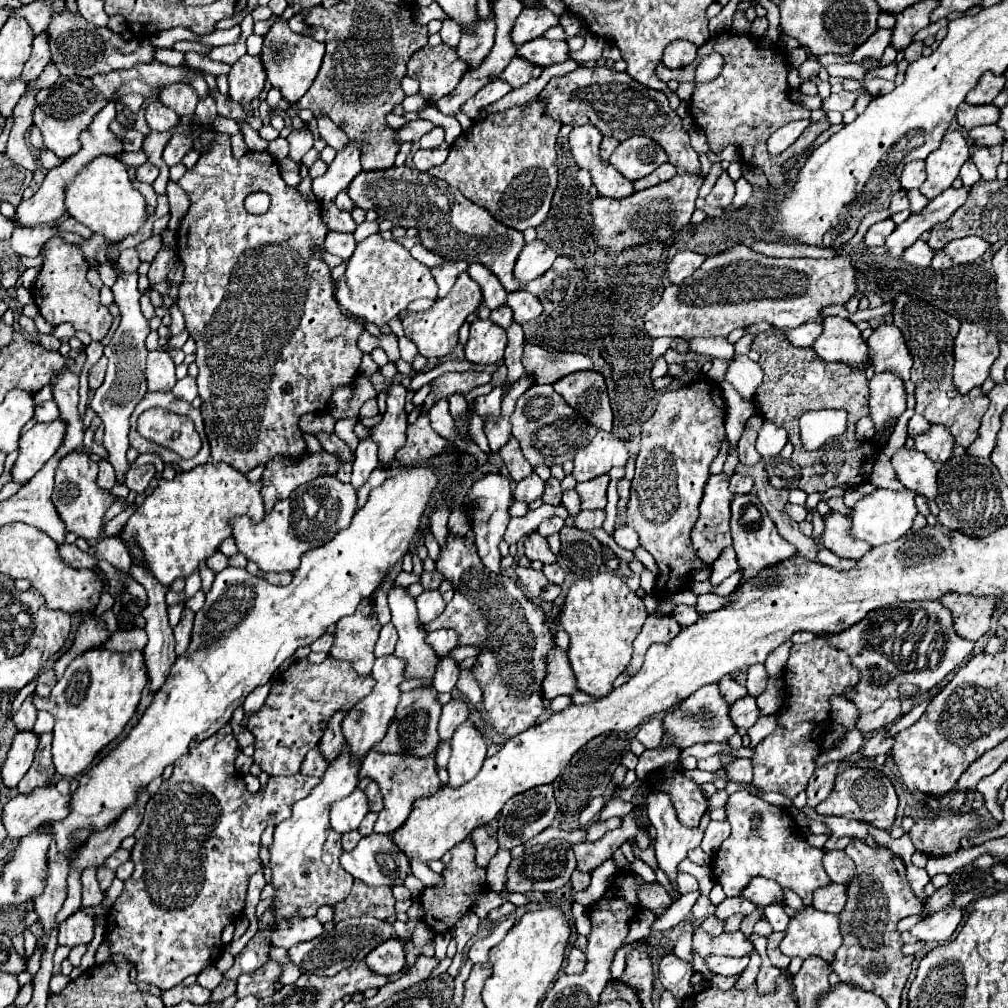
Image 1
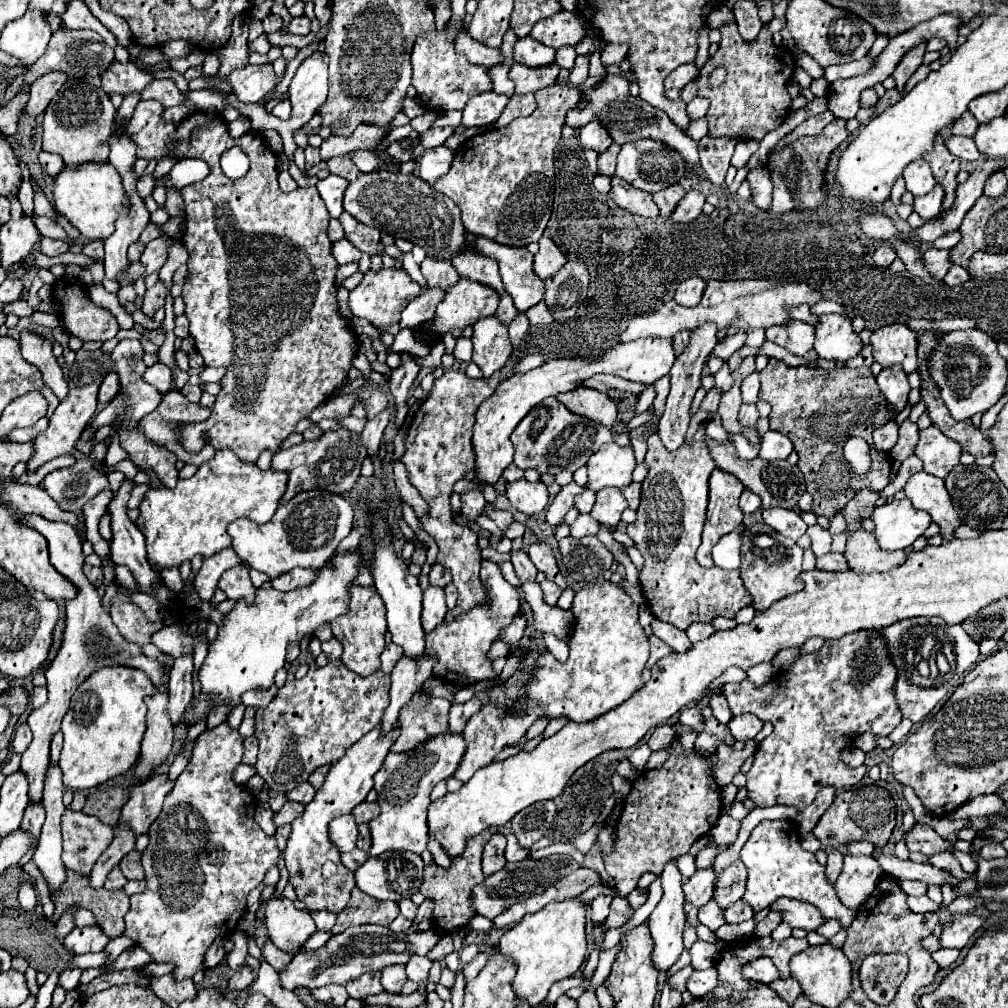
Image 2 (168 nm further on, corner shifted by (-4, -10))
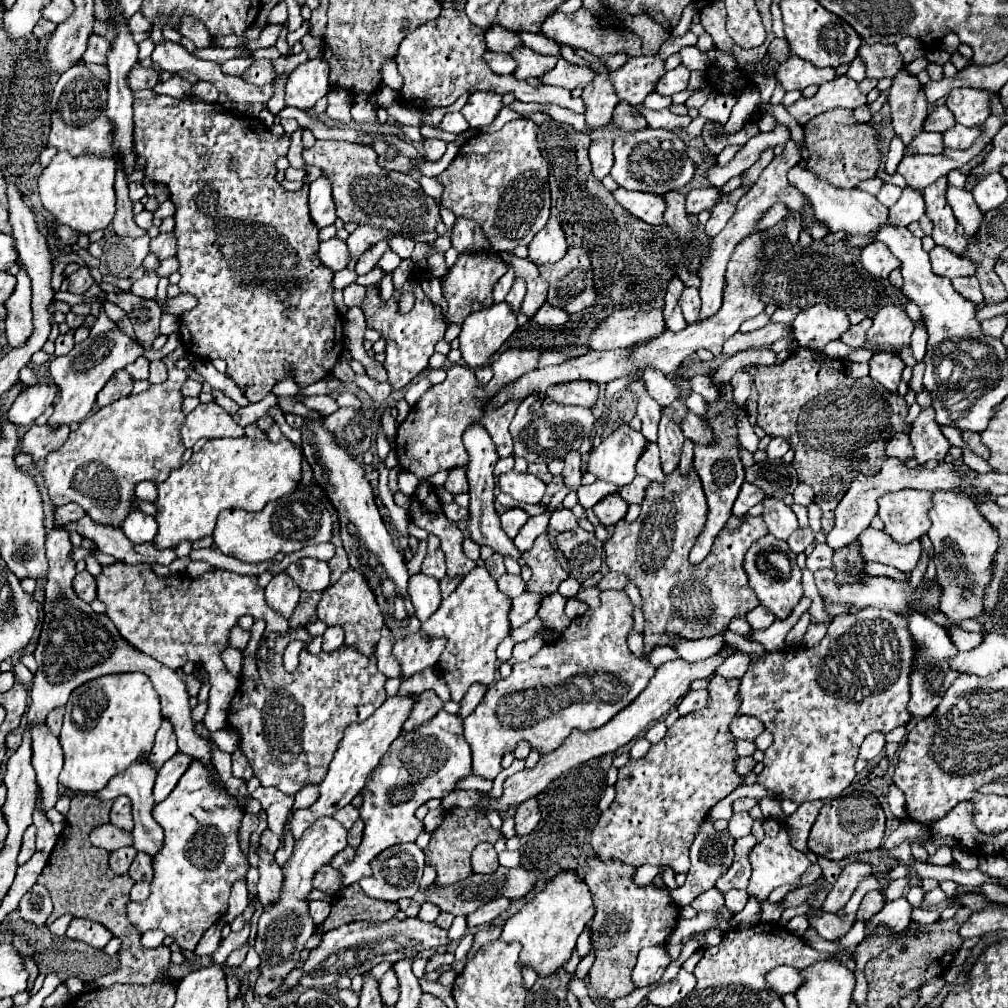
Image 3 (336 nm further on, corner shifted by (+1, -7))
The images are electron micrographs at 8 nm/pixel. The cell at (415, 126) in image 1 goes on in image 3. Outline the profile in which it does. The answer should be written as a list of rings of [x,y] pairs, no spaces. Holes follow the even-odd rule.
[[[461,112],[447,114],[447,116],[439,122],[439,126],[441,126],[441,130],[453,132],[453,134],[461,134],[461,132],[467,132],[467,130],[469,130],[469,124],[467,124],[467,120],[463,118]]]

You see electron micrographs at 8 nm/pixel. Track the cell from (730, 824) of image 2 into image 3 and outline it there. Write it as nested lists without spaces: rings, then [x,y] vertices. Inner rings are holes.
[[[739,812],[739,814],[733,814],[731,820],[729,820],[729,834],[737,840],[737,838],[743,838],[751,832],[751,826],[753,826],[753,818],[747,814],[747,812]]]

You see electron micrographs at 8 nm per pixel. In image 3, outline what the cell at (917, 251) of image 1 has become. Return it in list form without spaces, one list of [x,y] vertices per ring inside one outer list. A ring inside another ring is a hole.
[[[935,246],[931,252],[931,264],[933,264],[933,272],[937,276],[945,276],[945,278],[955,278],[955,276],[973,276],[975,274],[975,266],[965,260],[963,256],[951,254],[951,250],[947,250],[945,246]]]

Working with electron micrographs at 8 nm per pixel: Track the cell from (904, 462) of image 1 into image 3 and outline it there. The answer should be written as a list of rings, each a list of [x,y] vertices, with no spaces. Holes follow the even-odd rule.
[[[933,490],[933,506],[929,510],[929,520],[933,522],[927,536],[935,548],[937,582],[941,586],[941,606],[939,610],[953,622],[965,618],[975,618],[983,612],[981,598],[983,588],[991,582],[993,554],[997,552],[997,530],[979,514],[975,502],[967,494],[947,494],[947,490]]]

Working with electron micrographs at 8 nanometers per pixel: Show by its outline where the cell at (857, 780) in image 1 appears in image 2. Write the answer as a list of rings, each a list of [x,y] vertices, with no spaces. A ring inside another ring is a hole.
[[[866,785],[852,791],[840,791],[834,803],[820,817],[812,833],[822,843],[822,847],[834,849],[838,845],[848,845],[848,843],[866,839],[874,843],[878,849],[882,849],[892,835],[892,829],[896,823],[894,819],[896,819],[896,809],[894,809],[894,799],[890,797],[890,793],[878,785]]]

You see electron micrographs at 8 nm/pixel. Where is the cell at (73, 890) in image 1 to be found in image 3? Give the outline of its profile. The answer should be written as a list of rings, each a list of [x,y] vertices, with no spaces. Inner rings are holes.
[[[113,824],[97,826],[89,834],[89,840],[91,840],[93,846],[107,848],[107,850],[117,850],[117,848],[123,848],[123,846],[131,846],[131,842],[133,842],[133,838],[131,838],[129,832],[113,826]]]

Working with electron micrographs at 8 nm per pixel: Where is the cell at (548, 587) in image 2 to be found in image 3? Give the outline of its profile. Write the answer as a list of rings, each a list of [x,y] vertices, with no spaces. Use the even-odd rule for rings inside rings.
[[[529,590],[523,592],[521,596],[513,598],[513,606],[511,606],[511,614],[509,614],[509,622],[511,628],[519,628],[521,624],[529,622],[541,604],[541,594],[531,594]]]

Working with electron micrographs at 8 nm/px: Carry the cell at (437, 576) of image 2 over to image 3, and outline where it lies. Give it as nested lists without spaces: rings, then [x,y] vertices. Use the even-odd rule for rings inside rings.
[[[429,536],[427,542],[429,542],[429,550],[427,550],[427,556],[423,560],[421,572],[441,580],[441,578],[445,578],[445,554],[443,554],[443,550],[439,546],[439,538]]]

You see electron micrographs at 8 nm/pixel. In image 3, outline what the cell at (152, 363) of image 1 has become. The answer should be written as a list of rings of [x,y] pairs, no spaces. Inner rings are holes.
[[[159,360],[159,362],[151,362],[151,368],[149,368],[149,382],[151,384],[161,384],[167,380],[167,368],[165,364]]]

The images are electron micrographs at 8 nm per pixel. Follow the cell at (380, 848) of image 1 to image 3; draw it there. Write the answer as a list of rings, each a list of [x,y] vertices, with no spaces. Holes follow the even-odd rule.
[[[417,844],[393,846],[393,848],[381,852],[377,858],[371,860],[373,874],[367,876],[367,878],[361,878],[359,886],[363,888],[363,892],[367,896],[377,898],[377,900],[397,902],[401,898],[413,898],[415,892],[419,890],[419,882],[421,882],[421,876],[423,876],[423,866],[425,866],[425,858],[423,858],[423,852],[417,848]]]

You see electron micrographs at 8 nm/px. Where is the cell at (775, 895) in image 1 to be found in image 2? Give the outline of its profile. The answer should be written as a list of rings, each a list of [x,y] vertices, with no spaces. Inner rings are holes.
[[[776,901],[776,905],[770,907],[772,911],[780,911],[784,921],[790,927],[800,927],[806,931],[816,931],[820,925],[826,923],[826,917],[810,903],[804,901]]]

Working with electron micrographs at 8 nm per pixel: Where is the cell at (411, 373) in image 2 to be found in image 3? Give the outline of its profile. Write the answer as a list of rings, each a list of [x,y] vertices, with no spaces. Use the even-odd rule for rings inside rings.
[[[409,278],[405,282],[403,292],[413,292],[415,294],[415,306],[411,312],[401,314],[397,308],[397,298],[399,292],[393,292],[393,296],[389,298],[389,302],[381,302],[379,292],[375,290],[375,286],[369,288],[369,296],[363,302],[363,312],[367,318],[367,326],[375,328],[383,334],[383,338],[387,340],[387,358],[385,358],[385,370],[389,374],[389,382],[393,388],[403,388],[407,386],[423,368],[427,368],[429,356],[435,352],[435,344],[443,338],[447,324],[439,320],[439,308],[423,294],[423,290],[419,288],[417,278]]]

